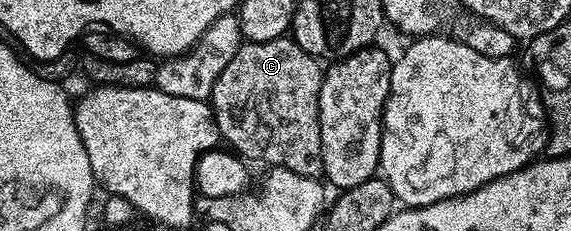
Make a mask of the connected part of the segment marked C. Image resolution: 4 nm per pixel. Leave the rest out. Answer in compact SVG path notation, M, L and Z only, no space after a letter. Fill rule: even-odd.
M286 36L275 40L267 40L266 42L245 42L237 49L235 56L231 56L231 64L227 64L227 68L223 68L223 72L219 72L219 80L215 80L215 88L211 95L211 105L213 107L213 119L217 121L218 135L224 141L226 138L230 142L228 145L245 160L254 158L257 162L266 162L264 165L269 168L282 166L299 176L320 179L323 174L324 164L320 150L320 108L317 103L317 97L320 94L322 75L322 63L318 59L312 58L307 52L303 52L303 48L299 48L299 44L293 41L292 37Z

